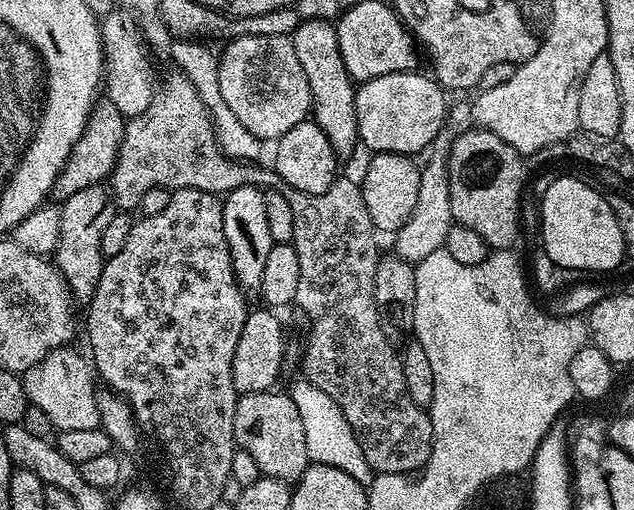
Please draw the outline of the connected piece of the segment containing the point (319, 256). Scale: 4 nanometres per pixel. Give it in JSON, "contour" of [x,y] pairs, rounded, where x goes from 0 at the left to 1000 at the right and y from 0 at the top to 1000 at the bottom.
{"contour":[[[271,139],[271,145],[259,159],[259,169],[251,169],[249,180],[241,188],[237,210],[230,210],[230,218],[224,218],[216,229],[207,231],[196,247],[196,271],[191,273],[189,296],[185,304],[183,324],[178,327],[174,341],[174,371],[180,388],[180,402],[189,414],[208,414],[216,408],[224,390],[224,382],[230,380],[237,369],[259,369],[270,375],[281,371],[311,371],[312,375],[325,375],[326,378],[339,378],[342,382],[356,382],[364,371],[372,371],[377,363],[401,363],[405,369],[413,369],[420,375],[435,376],[450,384],[453,398],[457,404],[457,414],[462,416],[464,461],[461,463],[459,478],[470,492],[470,567],[465,573],[465,600],[472,602],[478,618],[486,629],[486,661],[483,665],[483,692],[476,708],[479,720],[478,737],[481,745],[491,749],[492,755],[502,759],[505,767],[519,775],[521,782],[533,790],[533,798],[539,804],[539,814],[544,814],[546,825],[552,831],[554,843],[558,845],[558,857],[565,863],[565,873],[571,878],[571,888],[577,898],[577,908],[584,910],[587,924],[603,929],[648,929],[669,918],[672,906],[677,904],[678,892],[683,888],[683,829],[680,812],[667,798],[659,796],[650,786],[647,771],[637,747],[634,727],[634,712],[626,686],[621,688],[614,655],[599,631],[596,618],[595,590],[590,586],[590,531],[595,529],[595,516],[599,506],[599,492],[593,476],[596,453],[584,429],[584,418],[577,408],[576,392],[571,384],[568,361],[563,353],[555,355],[543,343],[532,345],[524,357],[521,369],[502,382],[489,382],[486,376],[473,375],[467,367],[457,367],[454,359],[442,343],[431,325],[416,325],[412,318],[380,318],[374,320],[366,310],[355,304],[347,292],[347,282],[341,271],[341,259],[334,255],[334,229],[325,218],[325,210],[319,202],[319,194],[312,186],[312,178],[300,163],[300,155],[293,155],[289,143]]]}

